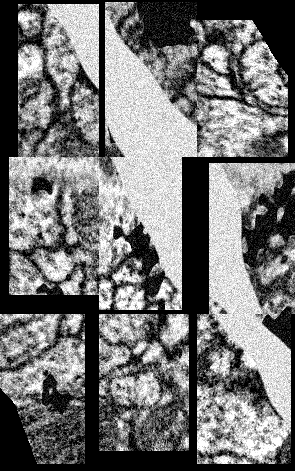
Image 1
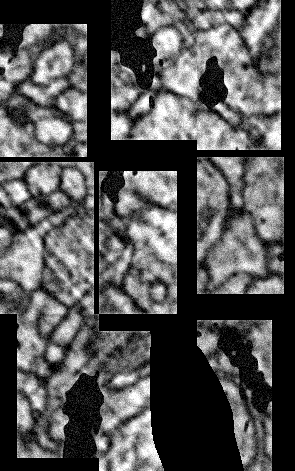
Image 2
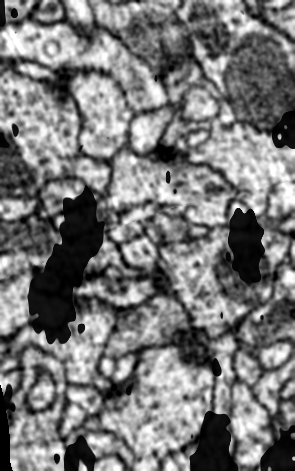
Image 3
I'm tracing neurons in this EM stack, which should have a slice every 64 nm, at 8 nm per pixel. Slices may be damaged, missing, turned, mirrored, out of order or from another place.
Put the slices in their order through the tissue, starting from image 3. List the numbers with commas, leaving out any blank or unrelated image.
3, 1, 2

